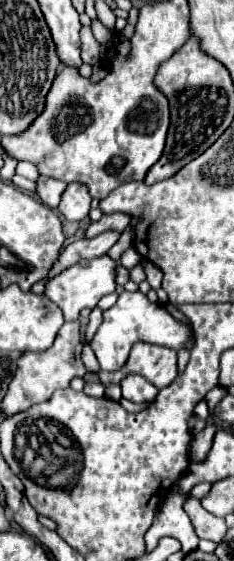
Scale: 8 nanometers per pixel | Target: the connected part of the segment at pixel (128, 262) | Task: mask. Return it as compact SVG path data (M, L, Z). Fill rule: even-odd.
M131 247L122 254L119 263L130 270L140 262L140 258L141 256L137 250Z

